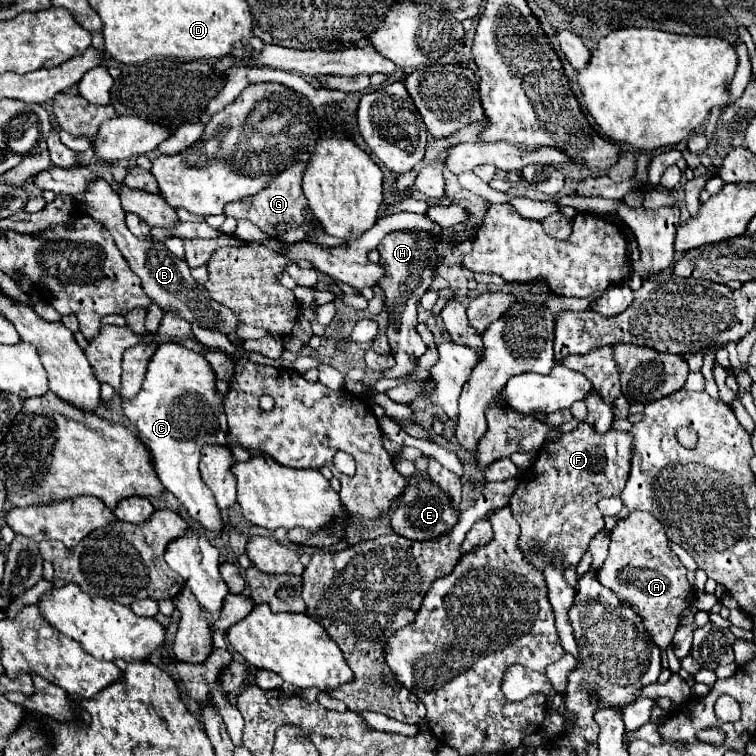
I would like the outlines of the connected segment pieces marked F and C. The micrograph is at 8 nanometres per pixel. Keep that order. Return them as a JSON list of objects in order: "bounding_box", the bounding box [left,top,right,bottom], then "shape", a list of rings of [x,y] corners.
[{"bounding_box":[510,423,632,571],"shape":[[[580,423],[560,441],[546,443],[538,451],[536,463],[524,471],[510,497],[510,507],[522,529],[518,545],[538,571],[552,563],[554,553],[564,555],[564,567],[578,565],[590,539],[604,529],[598,499],[622,493],[630,457],[632,435],[628,431],[610,427],[608,433],[596,433],[588,423]]]},{"bounding_box":[120,341,228,531],"shape":[[[172,341],[158,345],[148,363],[140,393],[132,399],[120,397],[122,413],[136,427],[138,439],[152,453],[158,479],[188,509],[190,519],[206,531],[220,531],[222,519],[212,491],[200,479],[200,451],[204,445],[226,445],[228,435],[224,397],[216,391],[214,381],[216,375],[200,353]]]}]

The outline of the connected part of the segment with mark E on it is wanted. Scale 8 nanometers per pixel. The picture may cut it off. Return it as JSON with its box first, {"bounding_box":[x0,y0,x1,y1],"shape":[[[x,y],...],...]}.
{"bounding_box":[390,471,458,541],"shape":[[[416,471],[412,477],[408,477],[408,489],[404,489],[404,495],[400,495],[398,507],[390,517],[390,527],[394,533],[398,533],[406,539],[432,541],[432,539],[448,533],[448,529],[452,529],[452,525],[456,525],[456,521],[458,521],[458,509],[454,509],[450,495],[444,493],[422,471]]]}

